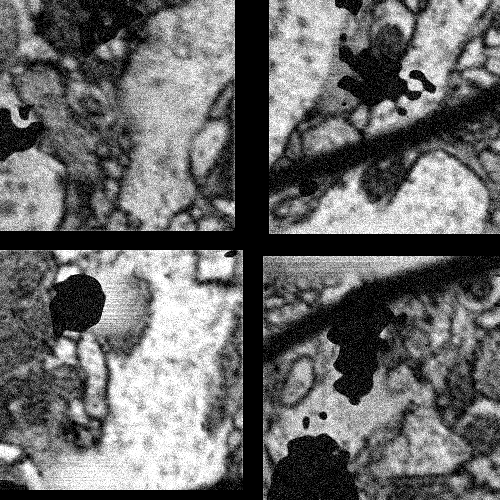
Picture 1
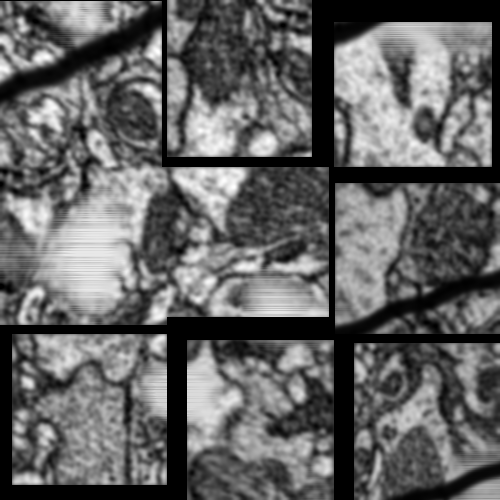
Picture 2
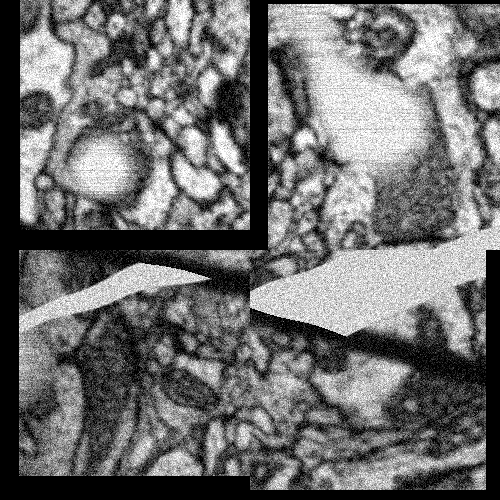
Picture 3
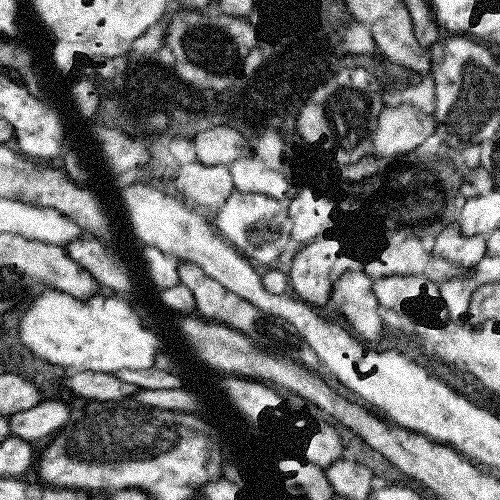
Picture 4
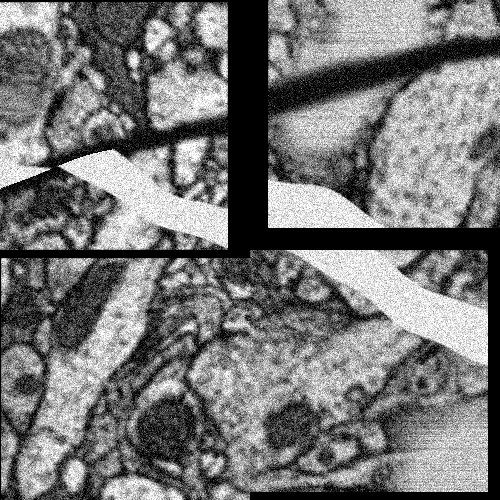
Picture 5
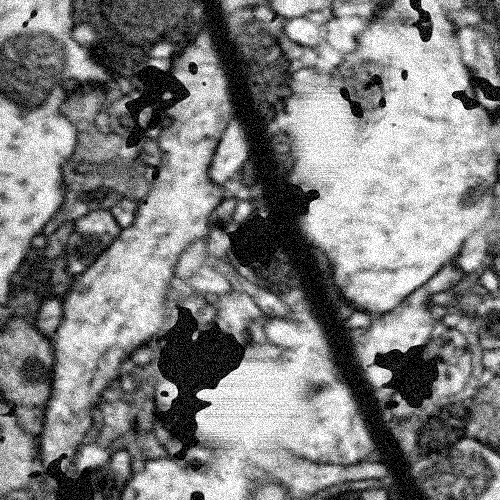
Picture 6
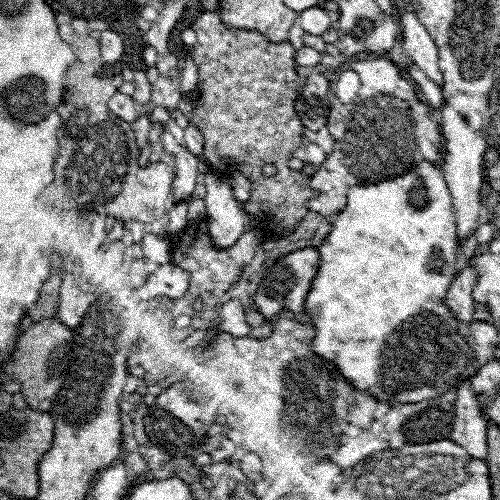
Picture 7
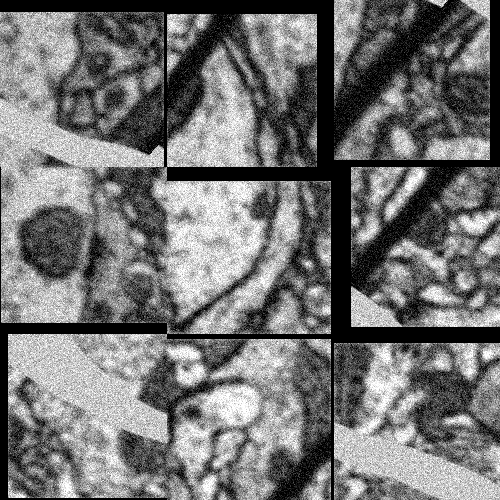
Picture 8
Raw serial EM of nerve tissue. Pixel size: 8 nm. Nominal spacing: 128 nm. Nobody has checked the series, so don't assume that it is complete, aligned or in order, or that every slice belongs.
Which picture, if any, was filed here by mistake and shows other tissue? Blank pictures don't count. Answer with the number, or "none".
4

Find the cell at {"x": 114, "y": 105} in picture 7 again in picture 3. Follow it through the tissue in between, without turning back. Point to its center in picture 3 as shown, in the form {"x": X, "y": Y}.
{"x": 125, "y": 96}

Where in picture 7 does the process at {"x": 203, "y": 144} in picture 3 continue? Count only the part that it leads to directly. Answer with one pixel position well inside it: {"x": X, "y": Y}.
{"x": 186, "y": 168}

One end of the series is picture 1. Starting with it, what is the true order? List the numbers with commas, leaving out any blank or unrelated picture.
1, 6, 5, 8, 7, 2, 3

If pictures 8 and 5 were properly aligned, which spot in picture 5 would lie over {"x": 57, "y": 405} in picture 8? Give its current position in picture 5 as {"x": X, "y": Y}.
{"x": 217, "y": 396}

